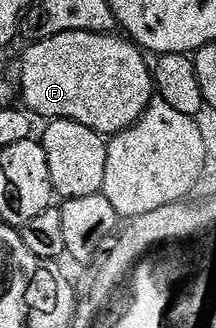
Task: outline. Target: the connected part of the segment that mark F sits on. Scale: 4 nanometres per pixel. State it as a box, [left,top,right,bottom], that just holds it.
[19,32,155,136]

